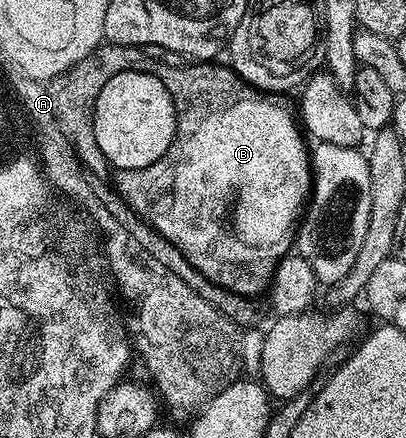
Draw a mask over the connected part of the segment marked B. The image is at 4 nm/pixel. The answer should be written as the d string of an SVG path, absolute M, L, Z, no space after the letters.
M103 43L84 62L108 67L109 76L129 71L147 73L161 80L171 93L177 111L175 137L155 166L169 182L169 203L173 207L181 203L177 215L189 215L189 223L185 223L189 227L187 261L193 259L193 243L201 243L209 227L221 231L221 247L233 247L238 265L249 255L263 257L279 246L293 218L302 214L312 188L311 153L306 138L296 118L285 115L280 100L271 100L274 98L268 92L250 86L228 64L219 65L217 61L197 61L177 68L148 58L139 47Z

